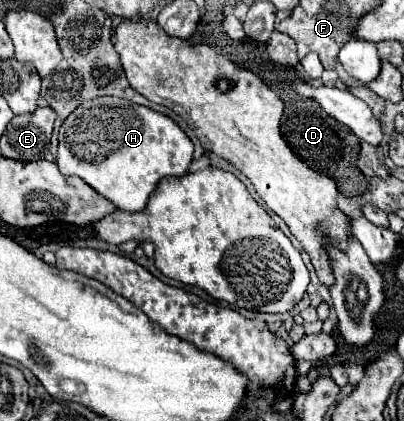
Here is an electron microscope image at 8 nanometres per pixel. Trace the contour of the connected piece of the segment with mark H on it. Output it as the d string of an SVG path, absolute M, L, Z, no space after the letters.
M124 99L80 103L62 123L58 141L60 173L84 179L122 211L142 211L160 179L188 173L194 153L192 141L170 117Z

